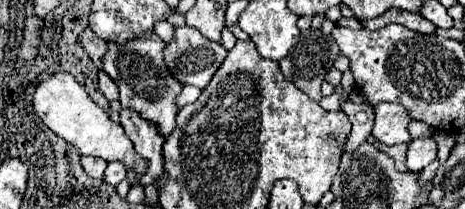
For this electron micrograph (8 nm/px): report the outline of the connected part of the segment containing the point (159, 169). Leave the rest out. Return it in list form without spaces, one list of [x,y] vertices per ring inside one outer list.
[[[121,110],[119,118],[121,118],[121,126],[125,128],[125,134],[135,144],[137,154],[147,160],[147,170],[141,176],[139,184],[141,186],[153,184],[165,174],[165,158],[161,154],[165,138],[157,132],[157,128],[151,122],[143,120],[133,110]]]

